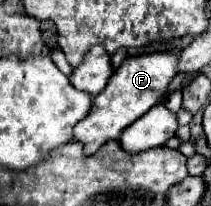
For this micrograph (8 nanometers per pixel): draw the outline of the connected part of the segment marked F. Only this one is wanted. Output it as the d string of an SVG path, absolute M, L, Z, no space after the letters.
M161 51L161 53L147 53L147 55L135 55L127 57L119 69L115 69L115 75L107 83L107 87L93 99L93 107L89 115L79 121L73 129L75 141L81 141L85 145L85 153L93 155L105 141L119 139L121 133L137 121L141 115L145 115L153 105L157 105L173 77L179 73L179 51Z

